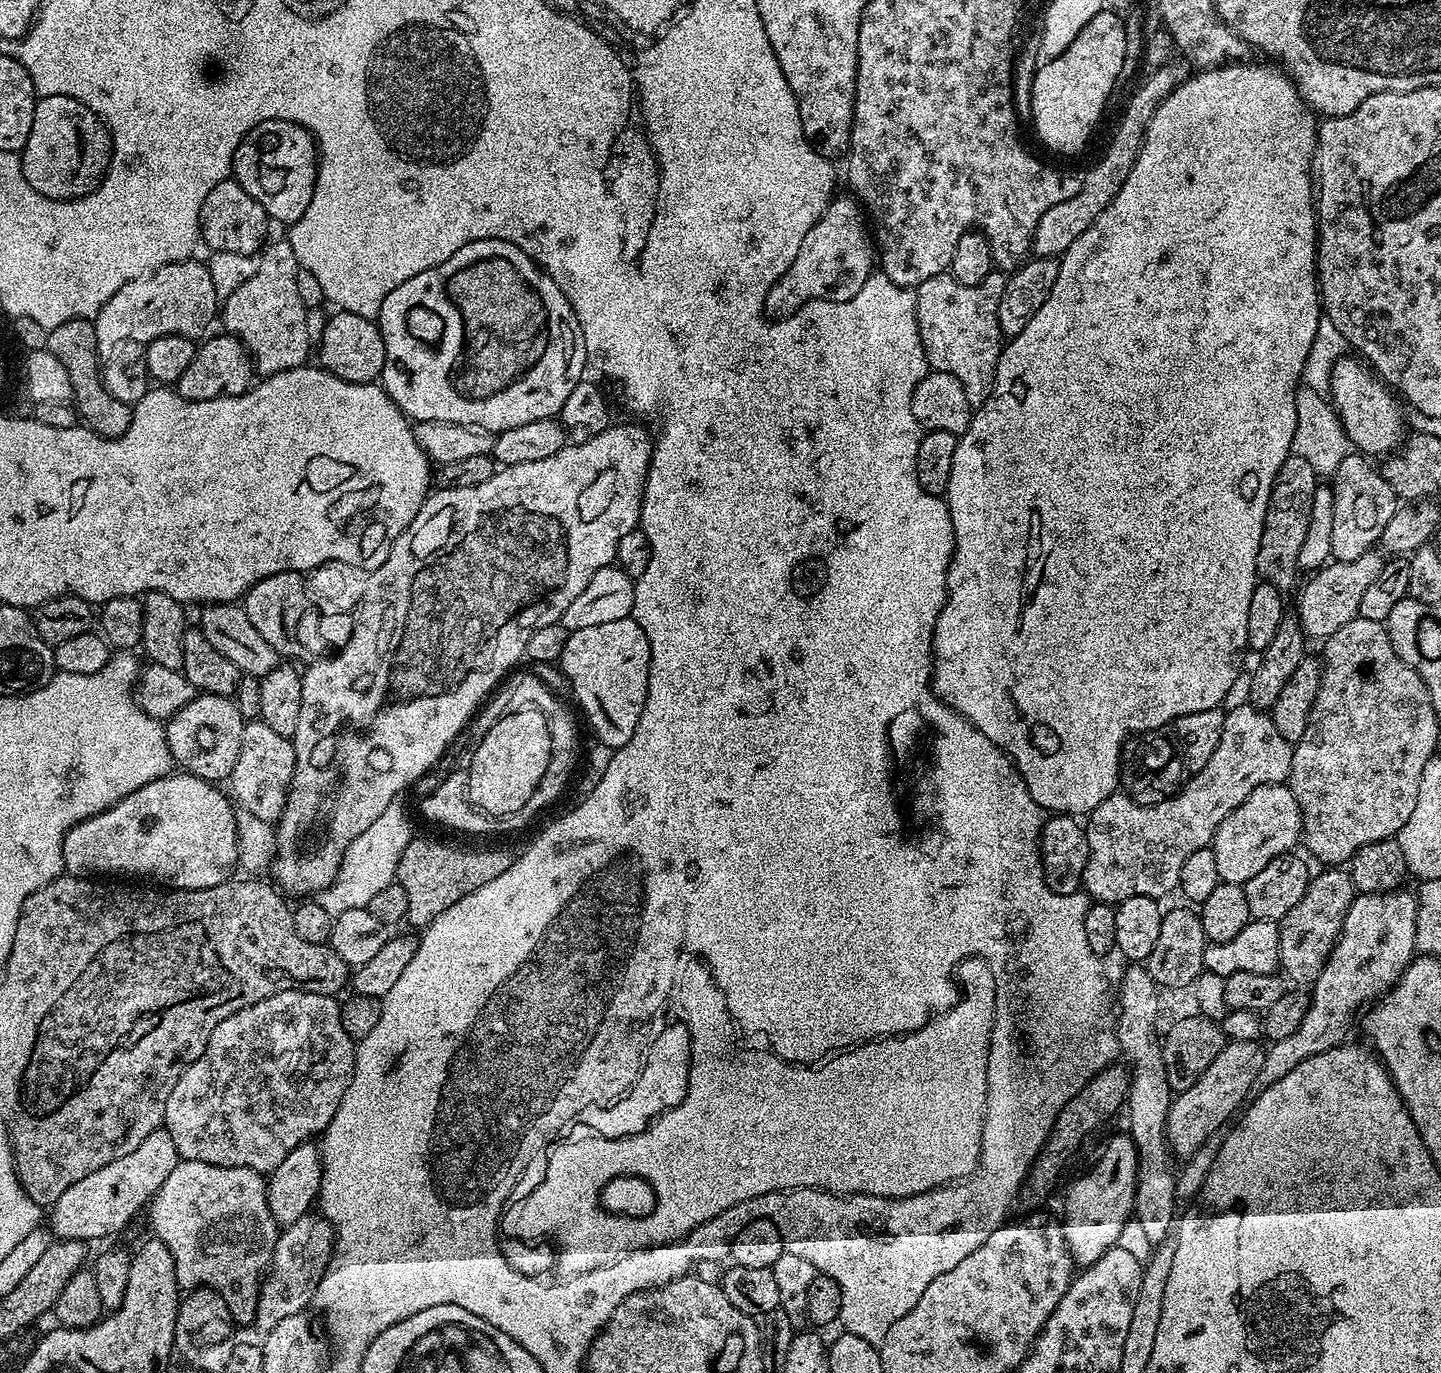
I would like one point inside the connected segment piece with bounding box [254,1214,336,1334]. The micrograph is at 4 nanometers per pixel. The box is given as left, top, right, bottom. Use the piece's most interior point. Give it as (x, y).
(303, 1248)

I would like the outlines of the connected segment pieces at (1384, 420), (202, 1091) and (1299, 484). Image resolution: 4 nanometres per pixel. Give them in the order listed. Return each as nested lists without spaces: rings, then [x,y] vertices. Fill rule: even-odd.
[[[1345,358],[1334,366],[1330,400],[1351,447],[1372,458],[1380,455],[1383,457],[1405,439],[1404,420],[1400,417],[1399,406],[1396,405],[1397,397],[1359,359],[1356,360]]]
[[[293,986],[280,988],[274,994],[270,994],[270,998],[262,998],[260,1002],[254,1002],[238,1010],[238,1014],[230,1014],[230,1018],[218,1022],[218,1026],[214,1026],[214,1034],[210,1034],[210,1042],[206,1042],[206,1050],[202,1058],[198,1058],[181,1071],[178,1086],[170,1090],[170,1099],[166,1102],[166,1114],[162,1126],[170,1134],[181,1160],[206,1162],[227,1168],[249,1168],[261,1174],[270,1174],[282,1163],[282,1158],[290,1154],[290,1150],[294,1150],[299,1144],[309,1143],[313,1138],[324,1133],[328,1129],[330,1118],[334,1118],[338,1110],[338,1102],[342,1102],[342,1094],[346,1094],[346,1086],[350,1086],[350,1078],[356,1069],[357,1041],[352,1040],[342,1026],[340,1005],[341,1001],[335,996]]]
[[[1289,454],[1286,462],[1282,462],[1274,478],[1264,519],[1262,542],[1258,546],[1256,574],[1261,581],[1281,590],[1288,590],[1296,584],[1298,550],[1302,550],[1306,542],[1306,526],[1310,526],[1310,502],[1314,498],[1317,483],[1318,475],[1314,466],[1306,458],[1293,454]]]

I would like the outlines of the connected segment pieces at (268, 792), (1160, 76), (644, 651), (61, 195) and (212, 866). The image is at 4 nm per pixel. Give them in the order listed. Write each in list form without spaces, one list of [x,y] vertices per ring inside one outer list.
[[[259,718],[247,721],[242,730],[242,746],[238,750],[238,762],[230,777],[231,795],[243,808],[254,814],[254,818],[269,822],[279,821],[288,805],[288,794],[292,786],[292,775],[296,769],[296,751],[291,739],[266,726]]]
[[[1168,62],[1164,67],[1148,74],[1150,76],[1145,78],[1144,85],[1129,98],[1128,105],[1120,116],[1120,125],[1117,126],[1116,133],[1113,134],[1112,141],[1104,152],[1104,157],[1088,173],[1083,173],[1080,192],[1074,194],[1074,198],[1066,198],[1058,202],[1058,206],[1050,206],[1050,210],[1046,210],[1046,214],[1040,216],[1032,239],[1032,252],[1037,257],[1059,257],[1096,221],[1098,214],[1102,214],[1102,210],[1106,210],[1106,206],[1114,202],[1118,190],[1122,190],[1122,182],[1126,182],[1138,158],[1147,126],[1152,121],[1152,113],[1161,102],[1172,95],[1176,85],[1181,83],[1180,68],[1174,63]]]
[[[631,618],[569,632],[558,664],[572,683],[571,695],[580,703],[599,743],[617,749],[630,742],[646,706],[651,661],[650,642]]]
[[[40,96],[34,110],[34,126],[26,138],[24,151],[19,153],[20,165],[26,182],[51,200],[79,200],[88,198],[100,186],[112,158],[112,138],[107,124],[96,112],[69,96]]]
[[[169,774],[163,776],[160,780],[150,782],[146,786],[142,786],[138,790],[134,790],[126,798],[122,798],[114,806],[110,806],[105,812],[100,812],[96,816],[83,820],[82,823],[74,825],[67,835],[64,836],[64,865],[67,871],[72,874],[100,874],[96,872],[129,872],[132,876],[149,876],[149,881],[159,882],[161,885],[167,886],[172,890],[187,890],[190,888],[209,888],[210,886],[218,886],[222,881],[229,879],[233,875],[232,867],[236,864],[236,856],[241,855],[240,838],[236,835],[236,817],[237,809],[234,807],[233,801],[227,795],[223,796],[219,792],[215,783],[200,780],[197,776],[191,774]]]

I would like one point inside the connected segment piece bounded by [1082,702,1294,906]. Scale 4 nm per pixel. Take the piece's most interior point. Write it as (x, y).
(1134, 849)

